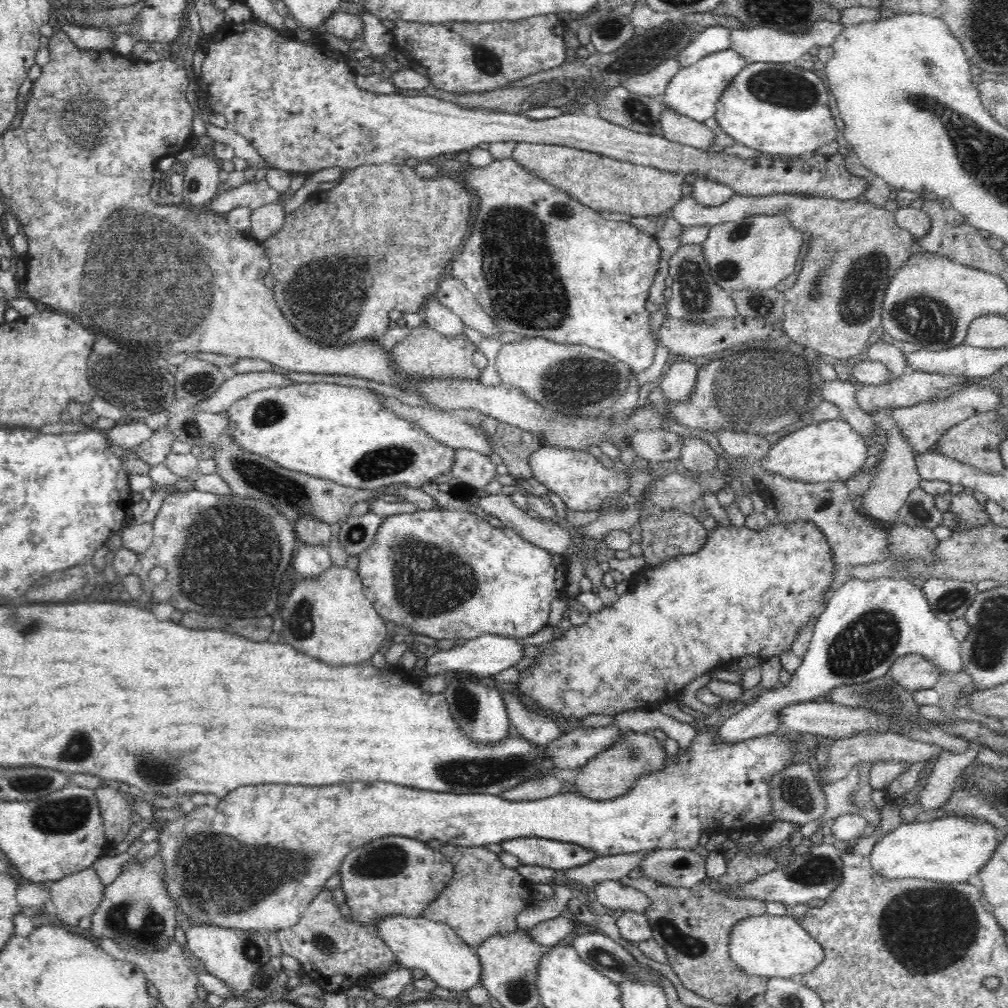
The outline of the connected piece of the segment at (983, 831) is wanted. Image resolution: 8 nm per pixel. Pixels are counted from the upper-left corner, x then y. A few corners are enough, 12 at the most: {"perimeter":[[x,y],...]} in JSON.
{"perimeter":[[964,817],[902,823],[874,844],[888,879],[966,882],[1003,838]]}

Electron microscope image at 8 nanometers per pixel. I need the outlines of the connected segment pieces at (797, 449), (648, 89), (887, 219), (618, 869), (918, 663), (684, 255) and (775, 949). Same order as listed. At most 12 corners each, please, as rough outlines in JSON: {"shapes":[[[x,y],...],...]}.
{"shapes":[[[842,418],[770,447],[761,467],[804,482],[848,481],[867,444]],[[668,60],[621,83],[634,94],[661,97],[681,70]],[[681,196],[683,227],[785,212],[812,242],[786,338],[855,359],[915,236],[854,200]],[[656,850],[600,856],[564,871],[571,885],[591,889],[628,876]],[[917,654],[896,659],[888,673],[911,691],[933,688],[938,666]],[[701,244],[670,256],[666,315],[688,322],[739,316],[712,278]],[[792,914],[740,920],[731,960],[746,974],[795,978],[824,947]]]}

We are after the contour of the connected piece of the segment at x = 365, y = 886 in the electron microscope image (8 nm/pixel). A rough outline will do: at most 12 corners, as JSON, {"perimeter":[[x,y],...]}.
{"perimeter":[[382,836],[339,875],[351,918],[423,916],[454,867],[428,843]]}

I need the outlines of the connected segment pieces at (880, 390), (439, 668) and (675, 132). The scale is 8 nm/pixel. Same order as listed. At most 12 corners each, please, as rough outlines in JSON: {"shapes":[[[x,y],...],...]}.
{"shapes":[[[909,371],[886,385],[861,385],[866,414],[906,408],[967,376]],[[484,634],[427,658],[427,676],[480,679],[523,658],[513,636]],[[665,106],[660,126],[667,140],[707,150],[714,132]]]}

